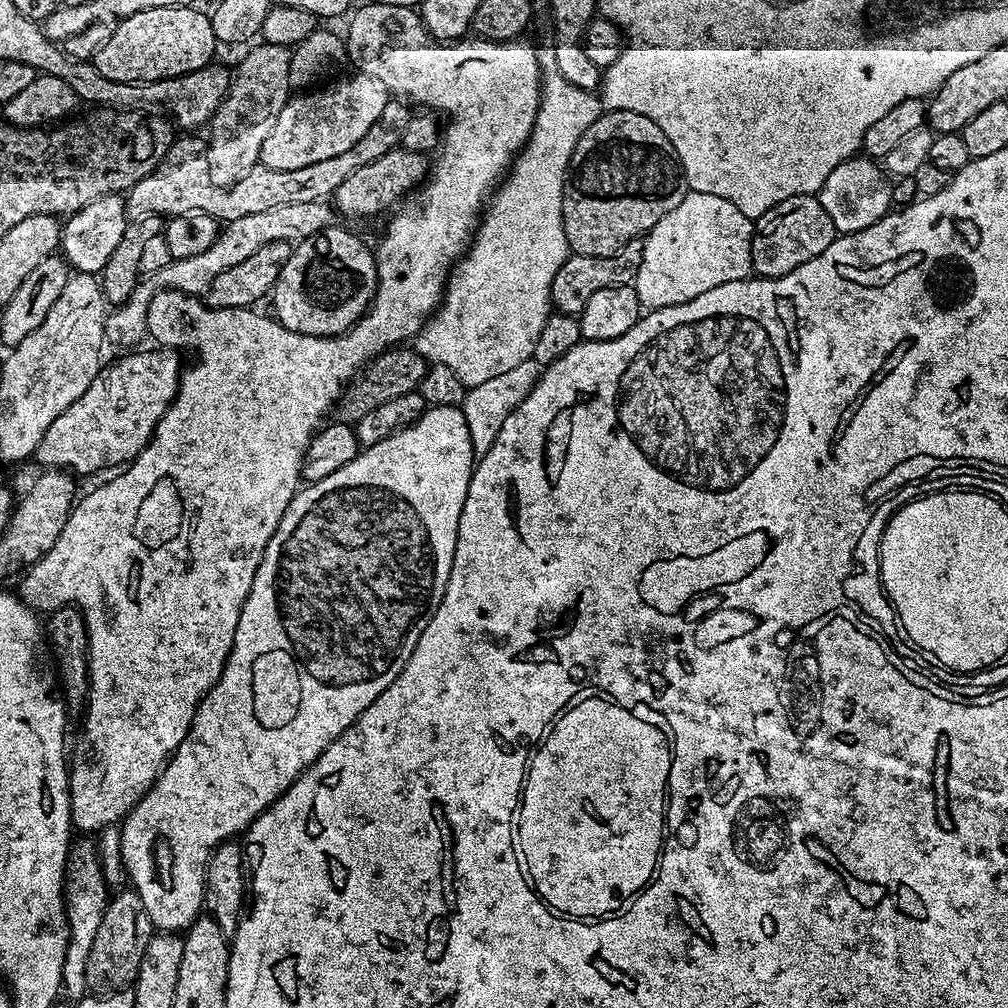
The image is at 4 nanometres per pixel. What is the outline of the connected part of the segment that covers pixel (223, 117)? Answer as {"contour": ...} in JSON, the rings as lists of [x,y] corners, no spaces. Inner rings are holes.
{"contour":[[[263,42],[249,47],[240,60],[236,72],[231,77],[228,93],[212,115],[210,129],[212,136],[208,140],[208,161],[210,176],[218,186],[228,188],[238,178],[242,178],[255,164],[260,163],[262,142],[266,142],[266,134],[270,134],[270,126],[282,114],[282,106],[286,106],[290,95],[288,75],[290,74],[289,49]]]}

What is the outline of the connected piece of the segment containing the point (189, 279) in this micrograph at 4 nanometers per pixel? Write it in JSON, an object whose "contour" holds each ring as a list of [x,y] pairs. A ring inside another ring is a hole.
{"contour":[[[328,200],[318,202],[294,202],[290,206],[274,206],[270,210],[262,210],[259,214],[246,214],[246,218],[229,220],[221,227],[220,237],[202,254],[194,254],[194,258],[173,260],[162,270],[154,273],[154,279],[144,278],[136,285],[124,304],[117,304],[104,317],[104,338],[109,345],[117,344],[120,350],[132,350],[140,339],[148,336],[148,303],[158,289],[173,288],[186,292],[190,296],[199,297],[208,291],[210,282],[222,274],[222,270],[230,270],[230,266],[238,266],[238,262],[246,262],[250,254],[262,250],[275,240],[299,242],[307,236],[318,234],[324,228],[333,227],[338,216]],[[156,280],[156,284],[154,281]]]}

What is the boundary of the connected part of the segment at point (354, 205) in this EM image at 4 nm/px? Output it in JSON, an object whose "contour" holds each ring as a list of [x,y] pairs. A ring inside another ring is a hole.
{"contour":[[[403,146],[391,148],[382,154],[382,158],[378,158],[378,162],[370,162],[370,166],[354,170],[354,174],[350,174],[350,178],[338,186],[334,197],[335,211],[341,217],[374,216],[386,211],[391,204],[399,205],[402,198],[407,197],[417,186],[423,185],[429,175],[430,164],[424,160],[427,159],[423,152],[411,152]]]}

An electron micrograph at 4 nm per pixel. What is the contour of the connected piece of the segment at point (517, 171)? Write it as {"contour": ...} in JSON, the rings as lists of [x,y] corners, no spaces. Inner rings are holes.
{"contour":[[[530,134],[502,183],[487,201],[467,253],[456,261],[449,275],[440,307],[414,338],[418,355],[432,364],[454,370],[465,389],[482,386],[489,378],[532,359],[542,326],[550,315],[554,274],[558,274],[570,254],[562,218],[564,181],[568,179],[564,160],[571,164],[568,152],[564,152],[564,156],[552,156],[552,152],[548,152],[548,136]]]}

